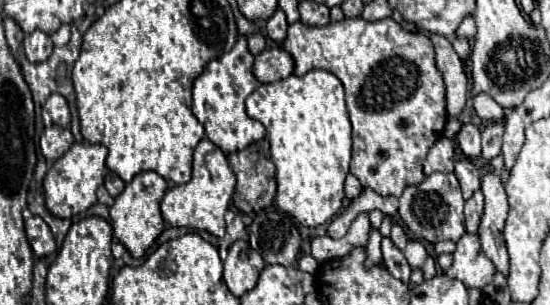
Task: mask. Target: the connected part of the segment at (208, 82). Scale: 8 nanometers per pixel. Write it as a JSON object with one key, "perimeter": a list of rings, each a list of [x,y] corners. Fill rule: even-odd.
{"perimeter":[[[238,36],[234,48],[218,58],[212,58],[192,86],[192,112],[202,122],[208,140],[212,140],[224,154],[244,150],[248,144],[262,140],[266,128],[246,114],[244,100],[260,86],[252,72],[254,56],[248,50],[248,38]]]}

